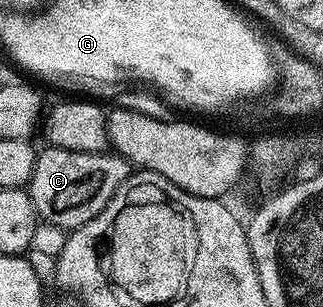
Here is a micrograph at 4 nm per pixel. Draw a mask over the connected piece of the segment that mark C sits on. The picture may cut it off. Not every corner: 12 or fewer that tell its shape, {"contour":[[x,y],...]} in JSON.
{"contour":[[114,152],[35,155],[36,215],[64,232],[93,220],[133,172]]}

